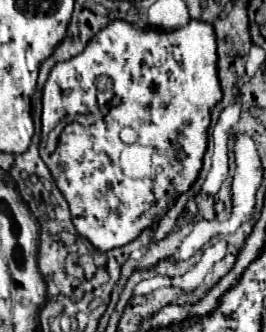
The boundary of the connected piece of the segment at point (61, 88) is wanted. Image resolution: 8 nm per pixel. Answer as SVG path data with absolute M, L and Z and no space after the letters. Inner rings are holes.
M114 20L94 40L86 50L68 62L58 62L44 86L44 110L42 110L42 142L40 156L50 168L52 178L56 180L60 192L70 204L72 222L84 238L88 238L98 250L106 252L118 246L126 246L138 234L156 224L172 206L174 198L190 188L202 168L202 156L206 152L206 128L210 124L210 108L222 98L220 82L216 74L216 40L214 30L206 22L190 20L186 26L174 32L162 30L136 30L128 22ZM106 76L110 86L106 90L98 88L98 78ZM88 118L92 122L80 124L76 120ZM132 126L140 132L138 144L152 146L152 174L140 180L124 176L118 158L124 150L120 140L120 130ZM170 154L180 162L176 172Z

